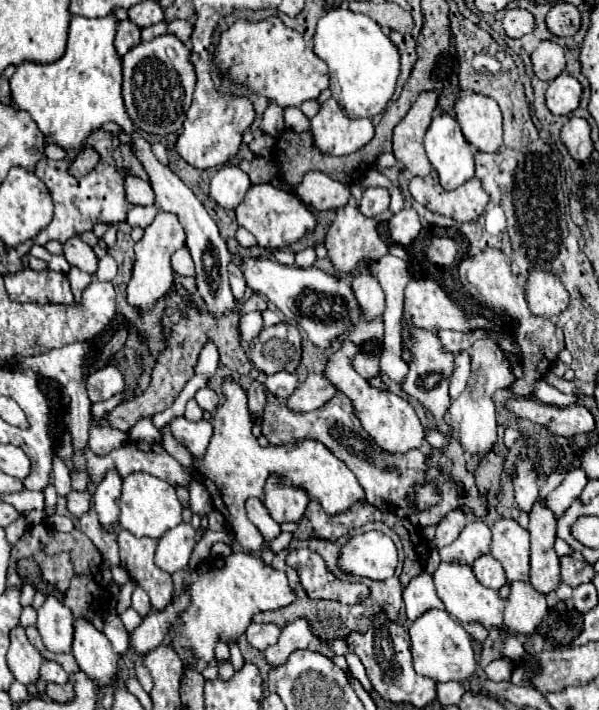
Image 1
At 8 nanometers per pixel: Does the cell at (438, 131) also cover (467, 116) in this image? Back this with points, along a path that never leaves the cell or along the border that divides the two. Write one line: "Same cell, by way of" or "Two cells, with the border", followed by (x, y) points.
Two cells, with the border (454, 112), (464, 137), (466, 137), (470, 145), (473, 145), (474, 151)

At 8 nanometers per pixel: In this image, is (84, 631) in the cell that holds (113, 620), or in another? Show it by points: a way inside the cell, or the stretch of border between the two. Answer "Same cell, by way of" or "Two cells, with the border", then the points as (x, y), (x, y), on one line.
Two cells, with the border (103, 631), (104, 635), (106, 635), (106, 637), (108, 637), (108, 639), (110, 640), (110, 643), (112, 643), (113, 650), (119, 656), (121, 656)

